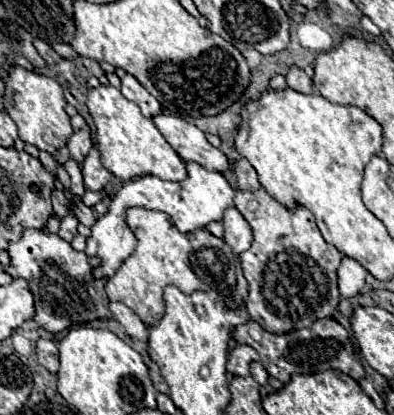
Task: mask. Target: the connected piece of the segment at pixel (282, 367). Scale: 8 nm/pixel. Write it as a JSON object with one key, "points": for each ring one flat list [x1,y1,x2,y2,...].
{"points":[[318,319,312,327,304,327,286,335,272,335,266,329,262,329,256,321,248,321,236,327,234,339,236,343,246,343,254,347,266,371,280,383,288,383,292,375,312,375,328,369,338,369,350,375,354,381,360,381,366,375,348,331,336,319]]}

